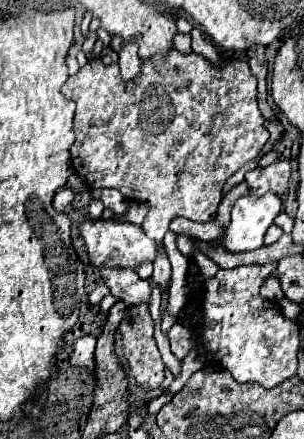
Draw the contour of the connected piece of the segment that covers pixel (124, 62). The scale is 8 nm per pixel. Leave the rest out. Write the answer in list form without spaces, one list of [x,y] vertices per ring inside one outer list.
[[[123,46],[123,50],[119,52],[119,68],[121,68],[121,78],[125,82],[135,80],[141,74],[141,62],[137,56],[135,46]]]

